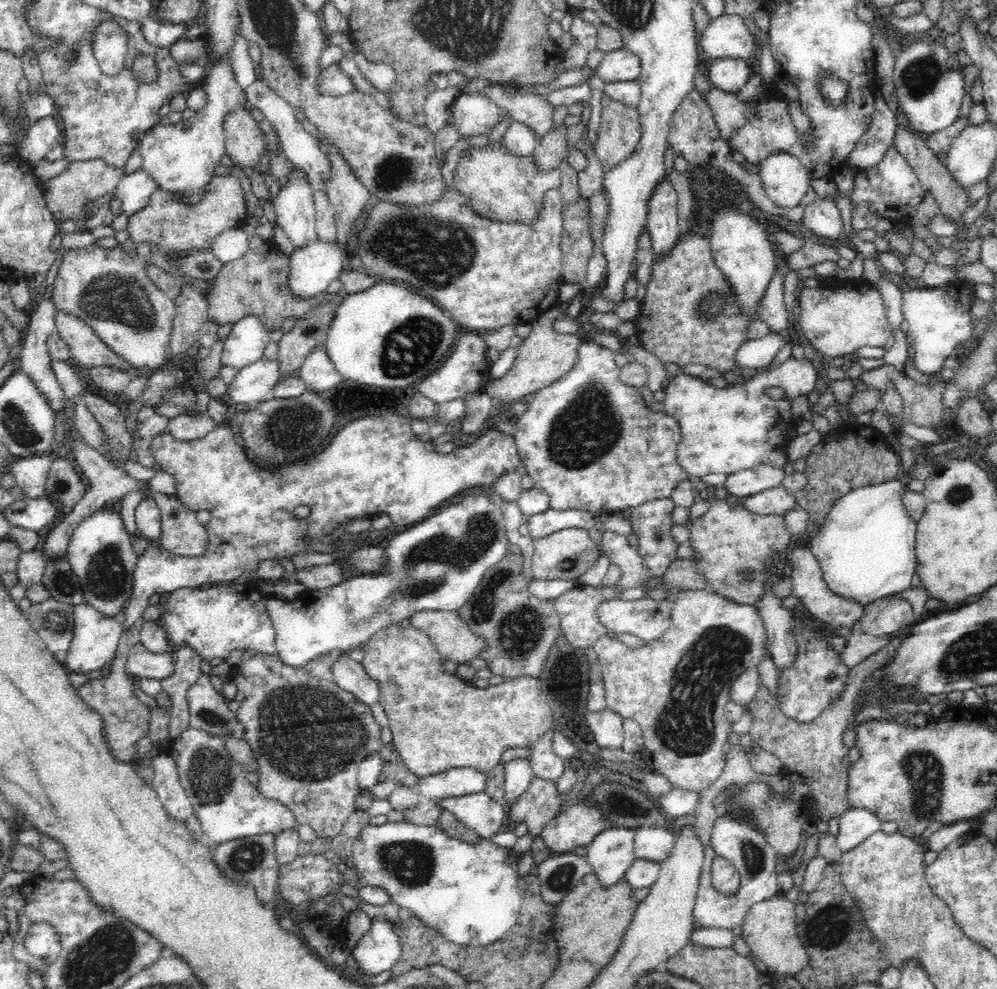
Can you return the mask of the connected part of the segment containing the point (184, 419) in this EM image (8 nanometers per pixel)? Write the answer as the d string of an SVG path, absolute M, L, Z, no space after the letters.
M207 412L196 416L188 416L185 413L171 418L168 421L166 432L168 432L176 440L191 442L198 440L209 434L216 424L216 421Z

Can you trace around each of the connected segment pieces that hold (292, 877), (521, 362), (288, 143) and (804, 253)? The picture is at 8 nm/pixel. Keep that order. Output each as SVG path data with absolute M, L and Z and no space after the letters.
M310 853L298 856L293 862L279 866L278 894L290 906L298 906L339 889L340 876L337 860Z
M542 316L536 320L533 328L530 336L518 346L516 363L509 372L502 378L490 379L486 386L486 392L499 404L502 402L511 404L514 400L522 400L526 394L534 394L545 386L550 386L556 380L562 379L564 374L567 374L577 362L576 350L583 342L578 334L560 334L554 331L553 326L548 326L542 320Z
M254 80L248 88L244 89L244 92L247 94L250 108L261 110L265 116L264 119L268 120L268 123L276 131L285 157L309 176L314 187L322 187L326 178L330 178L330 168L332 168L330 157L325 154L324 150L320 149L314 135L306 132L292 106L284 99L279 98L278 94L263 80Z
M818 236L813 238L804 237L804 246L792 254L786 255L785 259L779 262L773 274L776 274L780 268L790 268L792 271L798 271L801 268L808 268L816 264L828 262L837 262L840 259L838 251L833 247L826 246L826 244L816 243L817 241L824 241Z

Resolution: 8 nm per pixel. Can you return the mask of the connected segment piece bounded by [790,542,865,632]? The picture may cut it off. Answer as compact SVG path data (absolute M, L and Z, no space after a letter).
M794 542L790 548L792 549L790 556L790 564L792 565L790 575L792 579L791 600L800 600L802 606L806 607L805 610L808 610L817 622L828 626L832 632L837 632L838 628L851 629L864 614L865 606L862 603L840 597L840 595L828 589L822 577L820 562L816 560L816 555L808 546L804 548L797 547L797 544Z

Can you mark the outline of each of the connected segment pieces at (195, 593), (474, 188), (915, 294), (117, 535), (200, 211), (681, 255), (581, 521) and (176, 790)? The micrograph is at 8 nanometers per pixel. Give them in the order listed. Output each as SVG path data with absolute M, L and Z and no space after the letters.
M218 584L218 586L206 588L206 590L200 590L200 588L194 587L190 589L174 590L174 592L164 597L163 603L164 612L162 612L160 617L164 622L163 627L166 629L168 640L172 640L172 642L174 642L174 644L177 644L178 646L182 646L182 644L191 646L192 650L195 650L197 652L197 655L201 658L202 666L210 666L210 660L212 660L212 658L226 659L228 654L230 654L232 650L242 650L243 653L246 652L246 650L255 650L256 652L260 652L262 654L277 654L275 628L267 609L266 596L264 594L260 594L260 592L248 592L246 594L242 594L242 592L228 592L226 591L226 584Z
M501 141L484 147L473 146L463 151L453 171L453 182L474 214L500 222L532 224L538 218L544 192L557 188L562 182L561 167L540 170L532 155L514 156L502 147Z
M959 279L944 288L917 289L914 286L903 294L903 318L908 321L907 339L910 341L910 359L912 366L925 375L937 376L943 367L946 358L957 355L959 352L957 347L966 345L967 341L975 342L978 334L976 334L977 319L970 314L972 305L974 304L975 289L972 285Z
M106 505L84 519L73 530L66 557L73 573L80 579L84 602L104 616L121 620L123 608L132 595L133 572L138 556L132 549L130 535L124 528L119 509Z
M215 174L206 188L206 194L196 206L179 204L172 192L156 189L151 194L150 202L142 210L129 216L127 230L130 240L136 245L147 242L150 247L156 246L164 256L192 248L211 250L209 243L216 238L216 234L243 226L248 216L244 190L236 177Z
M680 235L672 250L653 260L635 331L640 345L665 364L701 364L718 371L735 369L735 354L747 342L749 318L734 305L733 292L716 265L709 237Z
M552 510L526 517L527 528L532 540L544 538L559 530L580 528L590 530L598 521L598 515L585 510Z
M160 752L154 758L156 775L153 786L162 802L164 809L172 819L184 823L193 816L193 807L179 782L179 772L176 761L170 754Z

